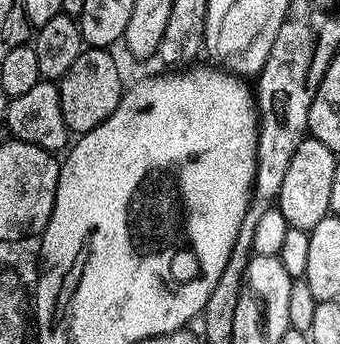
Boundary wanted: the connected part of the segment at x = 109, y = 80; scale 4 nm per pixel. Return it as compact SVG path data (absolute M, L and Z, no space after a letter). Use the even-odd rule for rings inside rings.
M106 48L83 49L72 68L68 68L68 72L57 83L60 112L71 135L81 136L95 130L100 123L108 120L108 116L112 116L112 112L116 112L120 104L124 93L122 74L110 53Z

